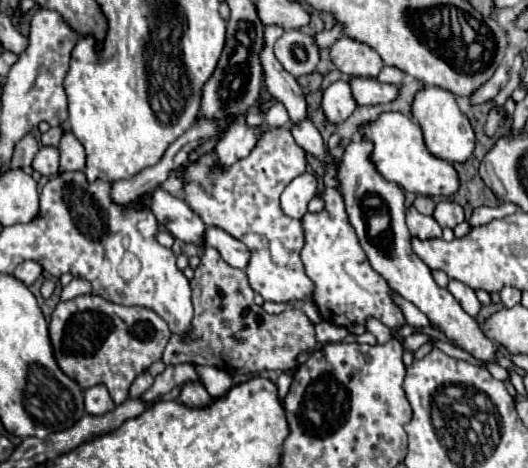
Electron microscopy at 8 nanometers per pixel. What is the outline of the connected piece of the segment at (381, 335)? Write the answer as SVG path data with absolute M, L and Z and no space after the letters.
M367 320L367 330L373 332L373 335L377 338L378 344L384 344L390 340L393 335L390 337L390 330L379 320Z

